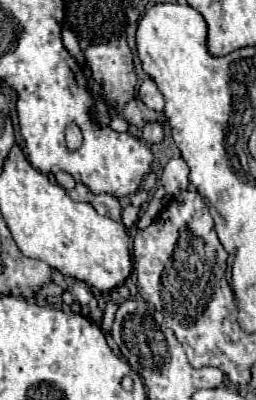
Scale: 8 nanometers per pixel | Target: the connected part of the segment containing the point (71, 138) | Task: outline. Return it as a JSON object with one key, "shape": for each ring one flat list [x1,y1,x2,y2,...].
{"shape":[[69,125,65,130,65,139,70,151,77,150,83,142,81,130,75,125]]}

